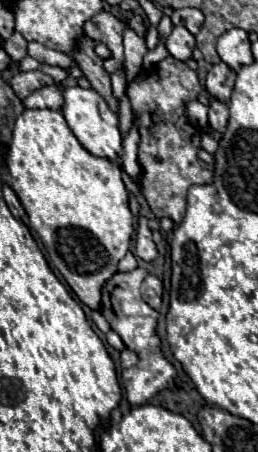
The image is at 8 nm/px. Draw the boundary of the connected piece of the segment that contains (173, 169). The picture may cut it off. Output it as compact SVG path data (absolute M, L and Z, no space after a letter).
M166 56L150 74L138 74L128 84L126 94L132 104L134 124L140 134L138 164L142 168L144 198L148 200L154 216L170 218L174 224L182 222L186 212L186 192L192 184L212 184L214 168L198 158L202 132L188 122L184 106L198 98L200 82L186 62Z

